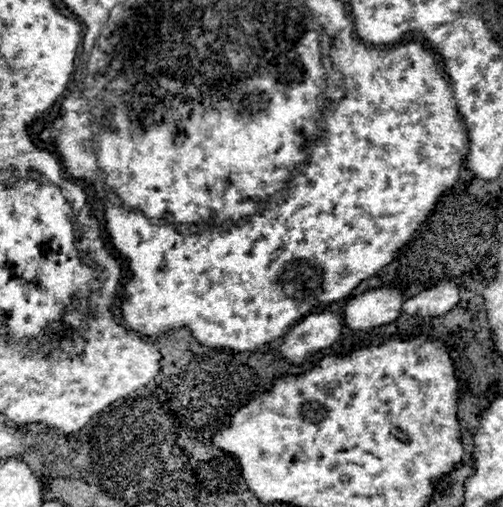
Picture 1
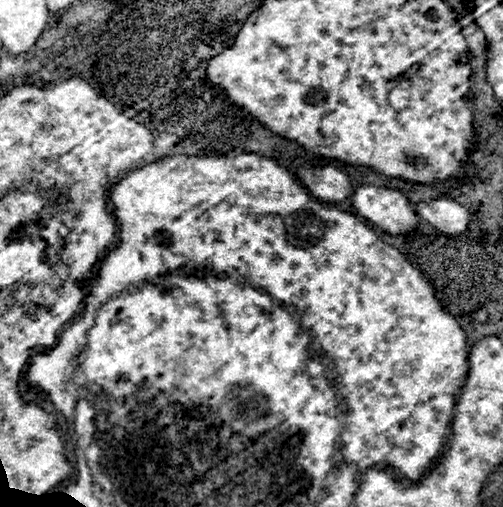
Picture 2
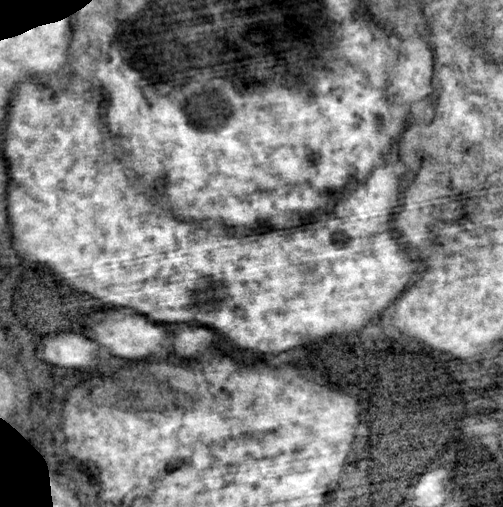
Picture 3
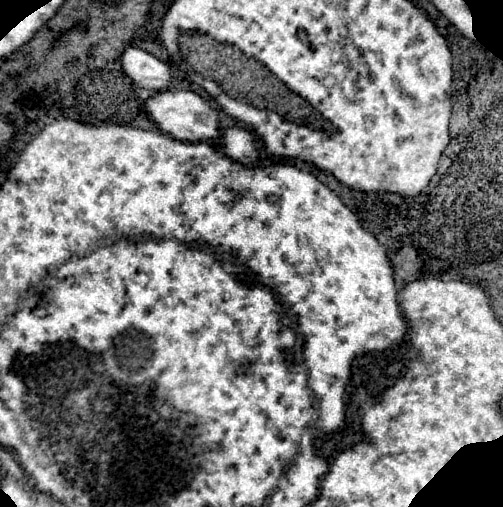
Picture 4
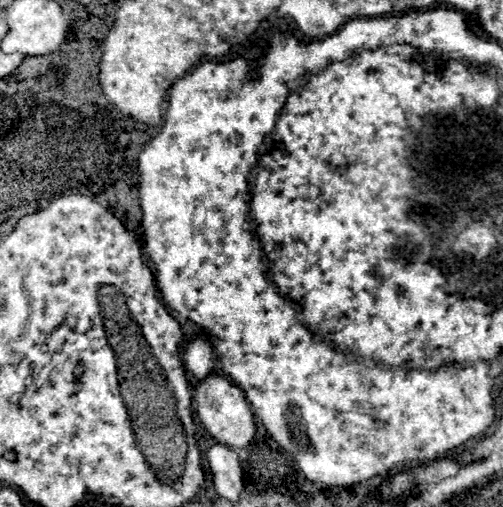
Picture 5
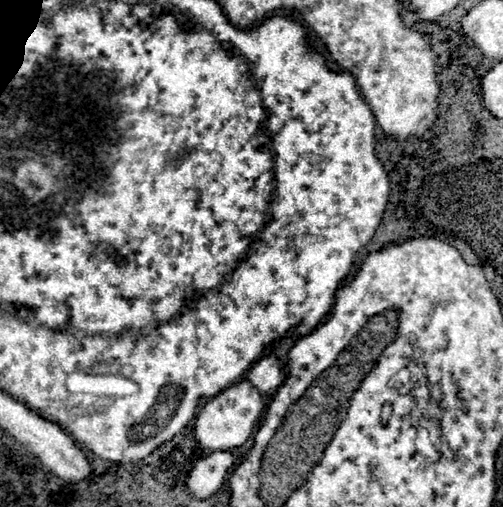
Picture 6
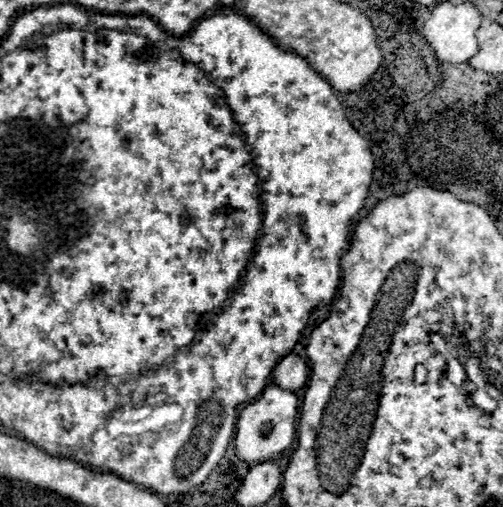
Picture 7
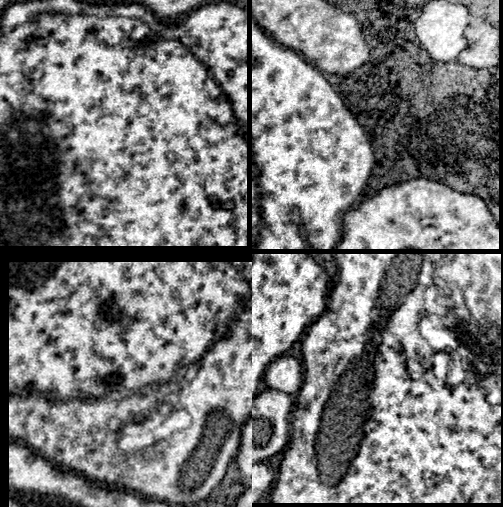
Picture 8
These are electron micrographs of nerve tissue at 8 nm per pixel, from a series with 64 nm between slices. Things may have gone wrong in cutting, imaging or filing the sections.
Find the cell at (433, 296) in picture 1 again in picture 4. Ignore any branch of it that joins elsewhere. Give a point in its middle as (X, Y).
(142, 67)

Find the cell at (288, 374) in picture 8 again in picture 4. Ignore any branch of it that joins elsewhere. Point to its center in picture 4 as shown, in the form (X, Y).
(239, 142)

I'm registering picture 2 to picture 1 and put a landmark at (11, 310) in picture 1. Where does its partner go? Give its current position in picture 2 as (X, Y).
(13, 195)

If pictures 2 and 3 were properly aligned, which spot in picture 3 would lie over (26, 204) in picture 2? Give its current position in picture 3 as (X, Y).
(481, 227)

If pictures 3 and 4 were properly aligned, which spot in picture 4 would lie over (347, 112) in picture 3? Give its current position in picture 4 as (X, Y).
(252, 425)

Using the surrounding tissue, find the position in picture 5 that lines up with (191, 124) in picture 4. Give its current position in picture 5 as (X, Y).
(217, 392)

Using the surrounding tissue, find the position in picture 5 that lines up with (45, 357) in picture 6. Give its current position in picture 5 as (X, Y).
(423, 407)

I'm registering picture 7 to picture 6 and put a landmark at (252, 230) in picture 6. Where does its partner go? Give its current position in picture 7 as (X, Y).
(246, 231)

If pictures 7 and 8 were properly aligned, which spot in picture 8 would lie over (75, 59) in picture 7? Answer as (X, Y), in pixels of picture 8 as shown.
(70, 51)

